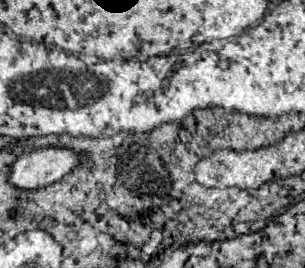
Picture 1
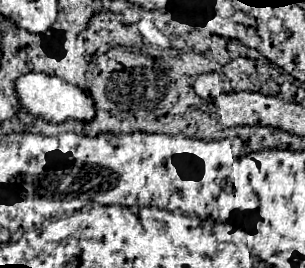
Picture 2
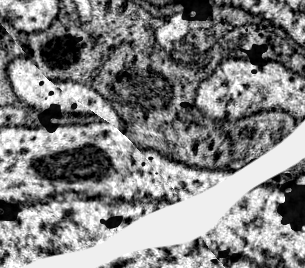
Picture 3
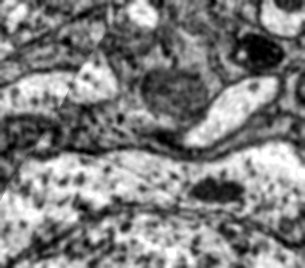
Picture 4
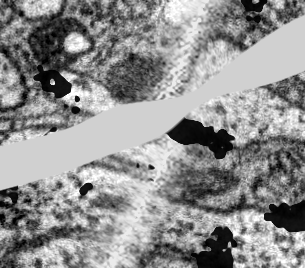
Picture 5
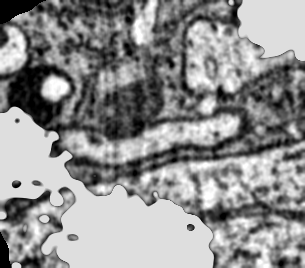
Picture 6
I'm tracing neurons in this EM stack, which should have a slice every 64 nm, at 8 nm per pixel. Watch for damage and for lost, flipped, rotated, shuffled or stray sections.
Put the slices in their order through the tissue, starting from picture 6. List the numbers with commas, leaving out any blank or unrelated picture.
6, 5, 4, 3, 2, 1

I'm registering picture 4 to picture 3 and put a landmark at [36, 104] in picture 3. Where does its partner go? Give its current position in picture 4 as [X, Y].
[260, 110]

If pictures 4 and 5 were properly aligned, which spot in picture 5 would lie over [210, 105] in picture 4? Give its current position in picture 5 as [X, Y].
[102, 84]

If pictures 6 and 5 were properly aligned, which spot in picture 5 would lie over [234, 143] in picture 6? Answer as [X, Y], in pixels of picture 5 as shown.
[230, 203]

